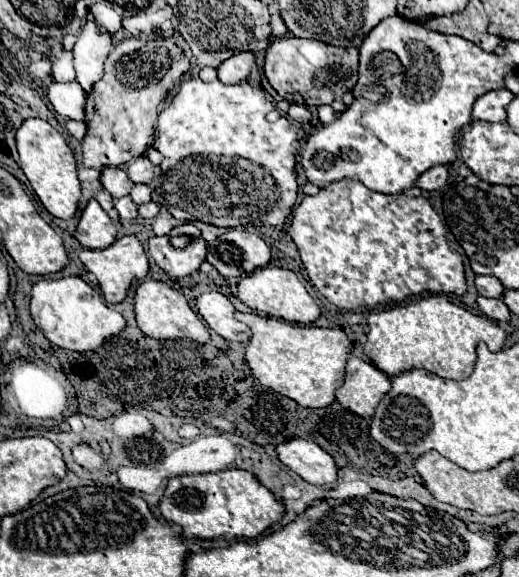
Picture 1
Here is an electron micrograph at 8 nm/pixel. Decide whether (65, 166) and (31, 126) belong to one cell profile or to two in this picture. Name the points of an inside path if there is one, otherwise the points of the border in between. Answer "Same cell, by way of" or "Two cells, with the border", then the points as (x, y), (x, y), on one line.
Same cell, by way of (42, 136)

